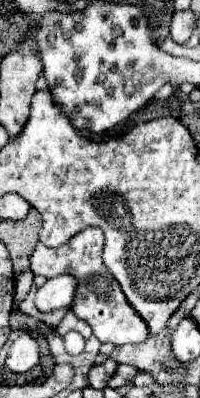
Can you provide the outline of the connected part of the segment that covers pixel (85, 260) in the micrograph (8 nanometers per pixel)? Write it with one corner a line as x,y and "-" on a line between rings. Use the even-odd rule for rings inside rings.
87,228
83,232
79,232
77,236
73,236
67,244
59,246
59,248
49,248
45,244
37,244
33,256
31,256
31,270
39,276
59,276
59,274
69,274
69,276
75,276
77,278
77,292
75,292
75,298
73,298
73,304
71,304
71,310
75,312
77,318
85,320
91,328
93,328
93,334
105,344
113,344
113,346
121,346
121,344
133,344
133,342
143,342
147,340
147,324
143,322
143,318
139,318
137,312
133,312
131,304
127,302
125,294
121,292
121,286
117,284
117,280
113,278
113,274
105,268
103,264
103,258
101,258
101,252
103,252
103,232
101,228

